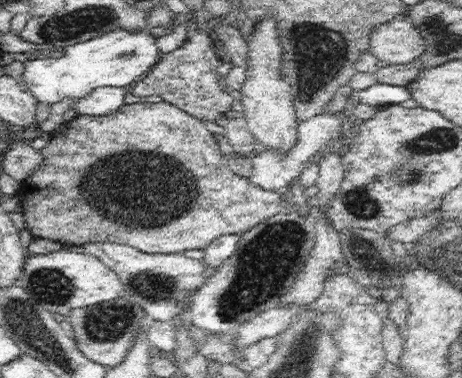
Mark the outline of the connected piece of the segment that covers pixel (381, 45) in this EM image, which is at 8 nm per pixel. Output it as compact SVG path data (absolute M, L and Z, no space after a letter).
M398 17L392 21L388 21L378 25L370 35L369 40L369 52L376 56L379 60L385 60L388 65L395 64L408 64L414 59L417 59L419 56L422 56L422 53L426 50L427 44L426 41L422 38L420 31L417 29L417 26L407 17Z

